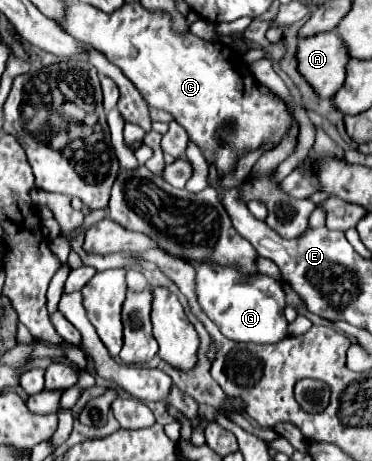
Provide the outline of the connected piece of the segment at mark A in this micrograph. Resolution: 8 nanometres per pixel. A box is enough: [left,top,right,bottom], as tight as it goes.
[295,31,349,99]

